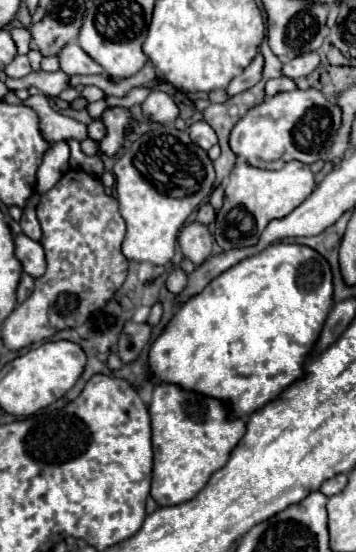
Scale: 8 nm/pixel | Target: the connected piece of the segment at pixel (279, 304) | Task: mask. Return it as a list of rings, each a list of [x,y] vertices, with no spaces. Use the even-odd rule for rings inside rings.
[[[286,242],[270,244],[260,254],[244,258],[242,262],[238,262],[236,266],[232,266],[230,270],[226,270],[224,274],[220,274],[218,278],[214,278],[198,296],[192,296],[184,306],[180,306],[180,310],[176,312],[176,316],[170,320],[170,324],[164,328],[164,332],[150,346],[150,358],[148,358],[150,360],[150,370],[166,370],[166,372],[154,374],[154,382],[158,382],[158,380],[160,382],[172,382],[172,384],[184,386],[186,390],[196,390],[196,392],[208,394],[212,398],[218,398],[218,400],[222,400],[222,402],[228,404],[232,418],[252,414],[252,412],[260,410],[262,406],[266,406],[268,402],[276,400],[292,382],[296,382],[296,380],[300,380],[304,376],[306,356],[310,356],[310,352],[316,346],[316,340],[318,340],[320,330],[324,326],[324,320],[326,320],[326,316],[328,316],[328,312],[332,308],[332,296],[334,296],[332,270],[330,270],[328,260],[322,254],[318,254],[314,248],[302,246],[302,244],[286,244]],[[168,354],[188,354],[188,366],[168,366]],[[204,370],[212,370],[212,376],[208,376]]]

